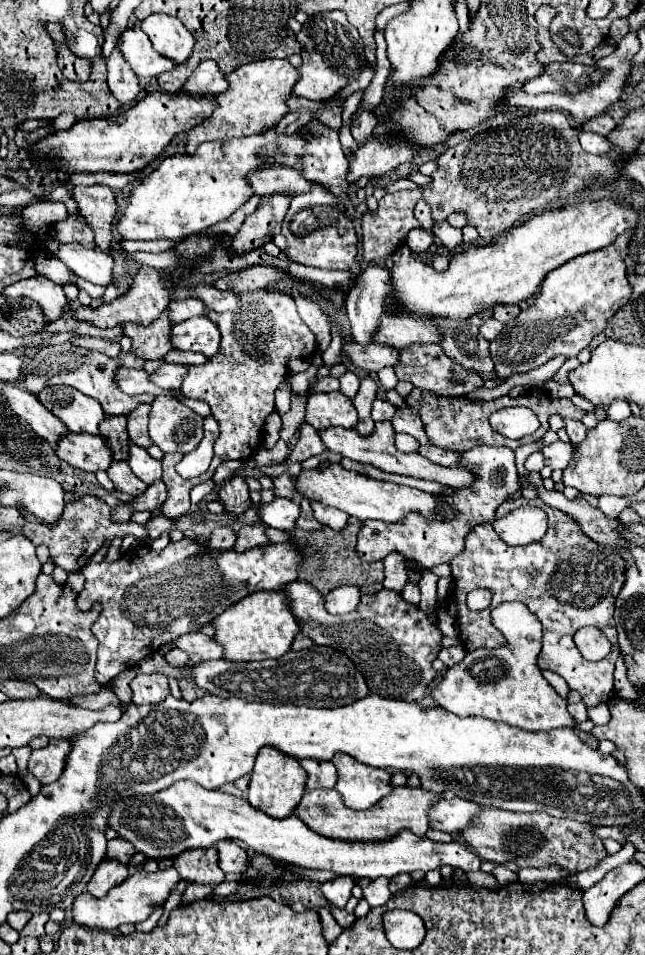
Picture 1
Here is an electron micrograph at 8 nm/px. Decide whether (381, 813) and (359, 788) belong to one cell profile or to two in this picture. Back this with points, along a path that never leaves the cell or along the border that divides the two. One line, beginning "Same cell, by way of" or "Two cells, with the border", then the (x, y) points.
Two cells, with the border (334, 789), (340, 793), (344, 804), (354, 810), (372, 808), (382, 798), (388, 796), (393, 789)

